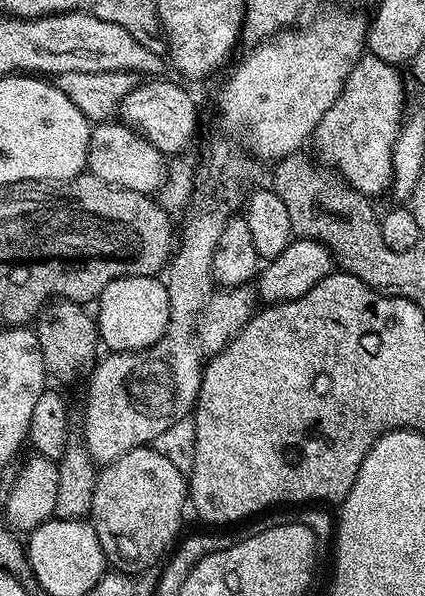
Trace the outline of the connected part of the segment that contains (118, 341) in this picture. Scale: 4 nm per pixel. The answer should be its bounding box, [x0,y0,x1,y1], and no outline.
[98,276,169,353]

